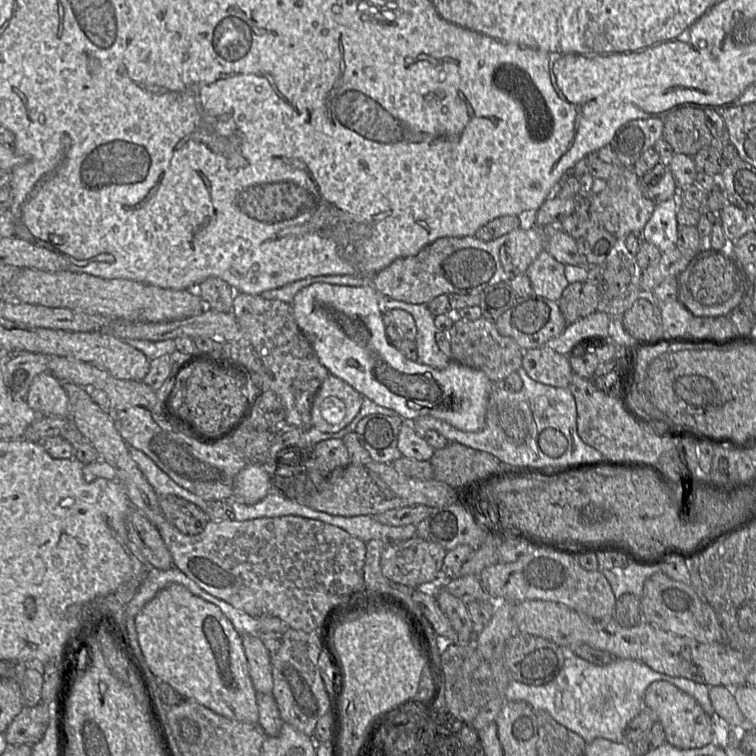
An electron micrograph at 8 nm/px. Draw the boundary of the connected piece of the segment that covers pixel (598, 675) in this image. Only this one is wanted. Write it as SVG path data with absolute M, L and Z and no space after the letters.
M567 651L563 667L552 681L544 685L527 685L510 680L504 691L504 699L523 701L534 711L548 712L557 723L582 737L586 744L596 738L624 743L624 731L644 707L644 693L655 681L667 681L675 685L693 697L708 715L715 713L709 697L710 688L705 684L656 672L637 660L614 658L611 663L598 666Z

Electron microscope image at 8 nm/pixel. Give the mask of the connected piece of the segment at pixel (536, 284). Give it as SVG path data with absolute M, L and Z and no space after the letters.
M542 251L525 272L530 279L533 293L557 302L569 285L564 266L547 251Z

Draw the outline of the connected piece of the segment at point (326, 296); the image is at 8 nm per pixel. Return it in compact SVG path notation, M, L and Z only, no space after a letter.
M370 282L360 287L314 283L297 292L291 308L298 327L329 374L351 385L362 396L396 411L404 421L429 415L463 431L476 432L484 426L488 399L495 385L484 372L453 360L446 368L438 370L406 358L386 337L378 291Z

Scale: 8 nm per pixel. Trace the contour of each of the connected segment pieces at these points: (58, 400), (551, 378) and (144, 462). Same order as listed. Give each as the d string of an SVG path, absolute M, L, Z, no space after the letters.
M50 372L36 375L29 387L26 402L38 414L46 417L68 417L68 397L59 381Z
M546 346L525 350L523 352L522 368L532 380L558 388L567 388L573 374L569 355L562 355Z
M127 444L131 458L136 462L144 477L153 487L158 496L175 495L183 498L206 513L207 502L201 497L174 482L146 454Z

